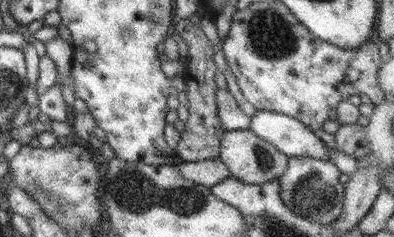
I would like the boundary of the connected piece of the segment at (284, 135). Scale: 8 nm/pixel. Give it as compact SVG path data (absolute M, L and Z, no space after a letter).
M258 110L250 117L248 129L288 157L311 157L328 161L328 150L317 135L293 118Z

